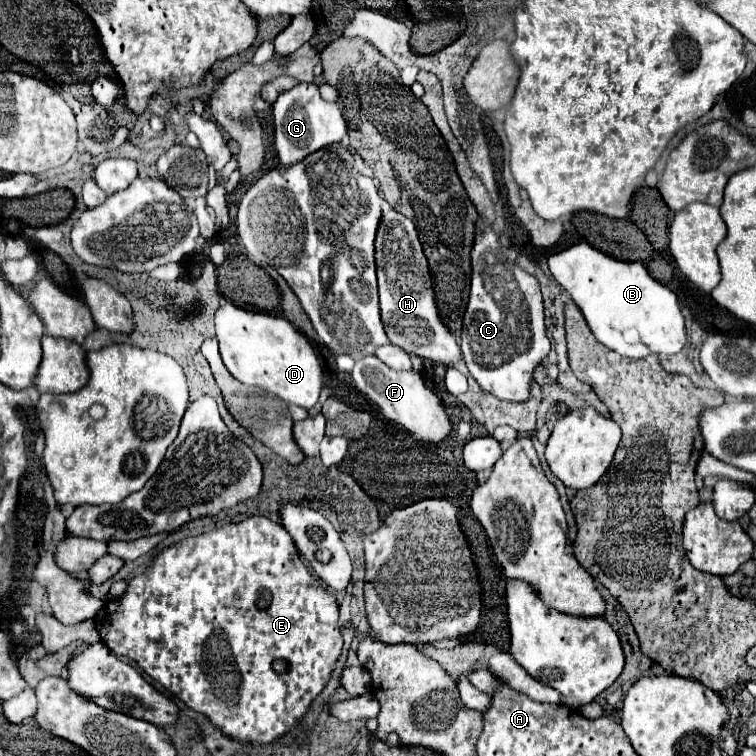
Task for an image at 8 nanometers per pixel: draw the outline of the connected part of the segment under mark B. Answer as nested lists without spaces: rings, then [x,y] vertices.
[[[577,243],[569,249],[553,253],[547,263],[551,277],[581,309],[591,333],[611,351],[623,357],[641,359],[651,353],[673,355],[685,347],[685,321],[677,295],[655,281],[643,263],[613,259],[593,249],[589,243]]]

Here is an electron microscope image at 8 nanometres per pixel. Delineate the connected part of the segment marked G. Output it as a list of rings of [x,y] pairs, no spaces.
[[[301,83],[281,93],[273,105],[273,122],[275,128],[273,145],[279,163],[285,167],[305,161],[311,153],[319,149],[341,143],[347,135],[347,125],[341,115],[341,109],[335,103],[323,101],[319,97],[319,87],[315,83]]]

